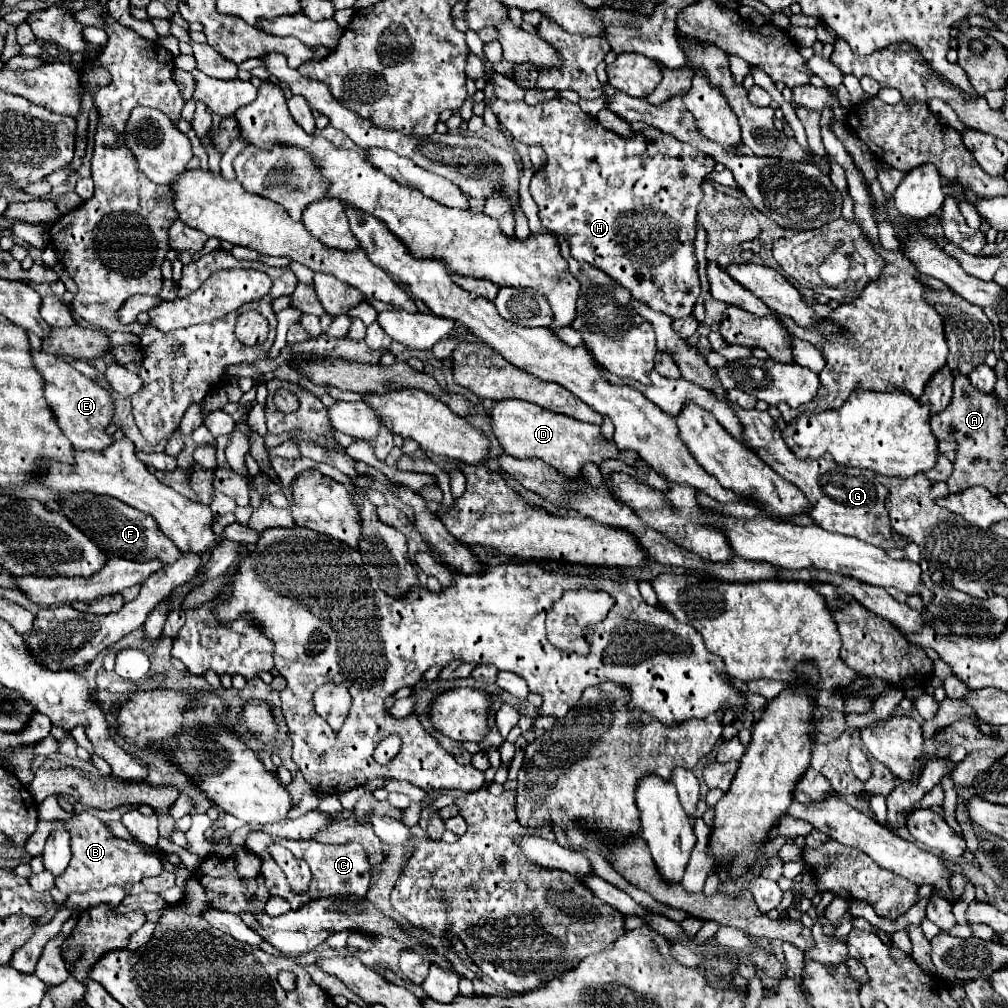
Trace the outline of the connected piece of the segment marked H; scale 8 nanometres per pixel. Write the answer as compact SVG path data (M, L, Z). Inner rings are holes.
M493 97L489 107L513 139L527 145L541 145L545 149L547 163L535 173L531 195L539 207L541 225L567 239L571 257L605 271L653 311L661 311L671 319L689 317L701 293L697 259L693 253L697 233L695 213L703 197L701 183L713 171L715 159L655 127L643 127L631 137L621 137L601 127L595 117L583 113L577 103L569 103L567 99L527 105L525 101L509 103Z

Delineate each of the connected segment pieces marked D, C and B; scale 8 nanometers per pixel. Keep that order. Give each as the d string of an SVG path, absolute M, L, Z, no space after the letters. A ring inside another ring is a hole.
M519 399L493 401L491 409L487 411L487 417L491 431L505 453L515 455L517 459L529 459L529 457L543 459L547 465L551 465L553 469L557 469L567 477L577 477L581 473L583 463L593 461L599 465L603 459L613 457L607 451L607 441L601 437L597 425L575 421L567 415L547 411L527 401Z
M287 841L287 847L289 845L291 845L291 849L295 847L295 853L309 863L309 867L313 871L313 889L305 895L295 895L289 889L285 877L279 877L277 873L261 873L265 877L263 881L265 881L265 887L267 887L271 897L283 897L291 903L291 909L299 909L299 907L307 905L313 899L319 899L319 897L357 895L363 899L367 895L369 885L371 885L371 863L369 863L369 857L361 845L357 845L357 843L323 845L323 843L315 843L315 841L297 841L297 845L295 845L295 843Z
M85 811L73 815L73 819L65 821L63 827L71 835L73 859L71 859L67 871L59 879L55 879L55 885L57 885L57 889L61 889L67 895L85 893L91 889L105 889L109 885L125 887L127 883L139 883L141 879L155 877L163 871L159 857L147 845L113 837L113 833L109 833L97 817L93 817Z

